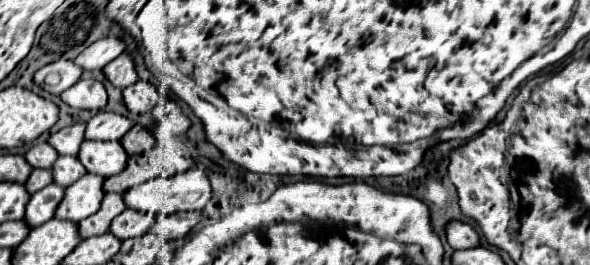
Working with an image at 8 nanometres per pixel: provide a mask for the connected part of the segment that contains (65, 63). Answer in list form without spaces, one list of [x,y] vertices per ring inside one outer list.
[[[61,58],[61,60],[51,62],[51,64],[43,66],[41,70],[37,70],[37,72],[35,72],[35,76],[33,76],[35,84],[37,84],[37,86],[41,86],[41,84],[43,84],[43,78],[45,78],[47,74],[51,74],[51,72],[55,72],[55,74],[59,74],[59,76],[61,76],[59,84],[57,84],[57,86],[53,86],[53,88],[49,88],[49,92],[51,92],[51,94],[57,94],[57,96],[59,96],[61,92],[65,92],[67,88],[71,88],[71,86],[81,78],[81,72],[83,72],[83,70],[81,70],[75,62]]]

